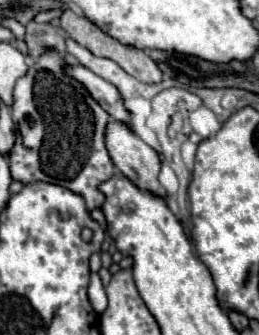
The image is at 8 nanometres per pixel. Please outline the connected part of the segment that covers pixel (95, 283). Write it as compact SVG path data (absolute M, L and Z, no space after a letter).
M92 274L90 276L90 284L88 284L88 298L90 298L90 304L92 308L100 314L106 310L106 292L102 288L102 282L100 282L100 276L98 274Z

